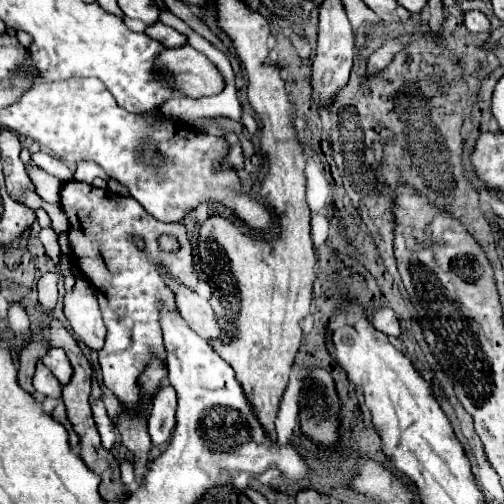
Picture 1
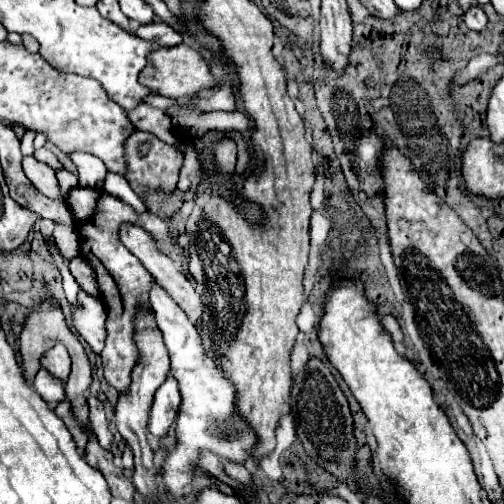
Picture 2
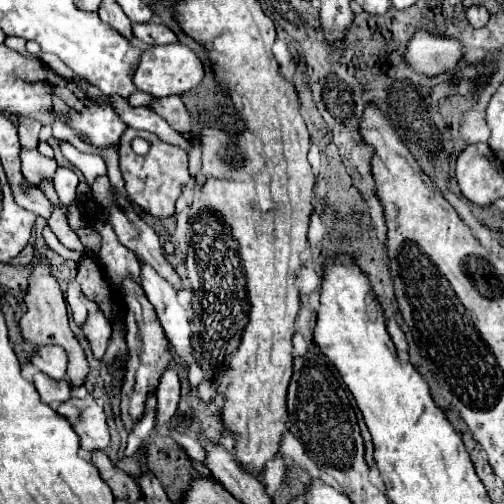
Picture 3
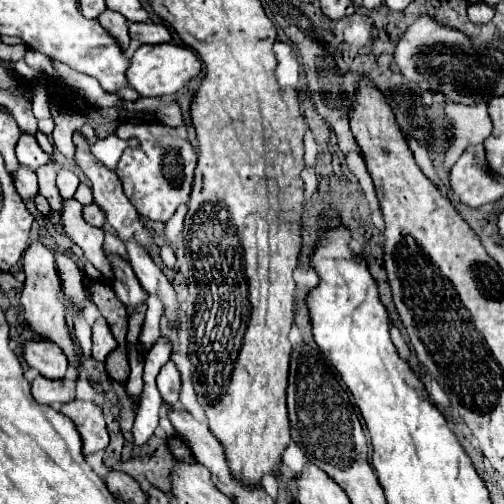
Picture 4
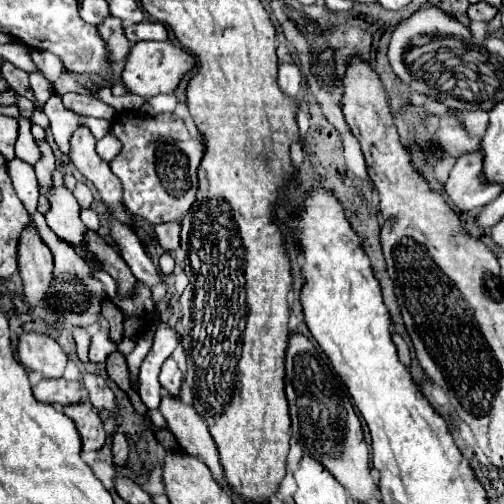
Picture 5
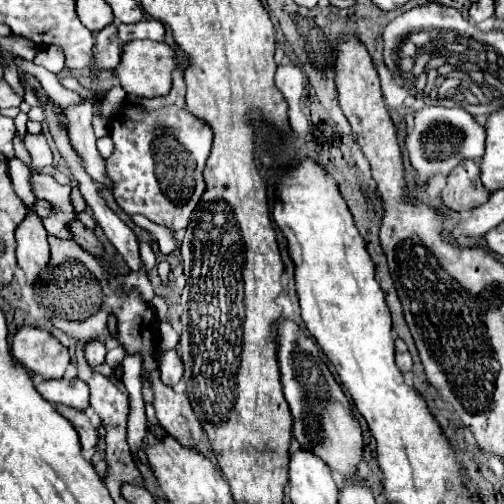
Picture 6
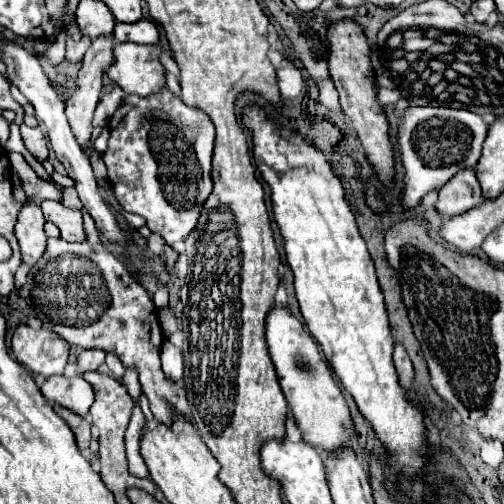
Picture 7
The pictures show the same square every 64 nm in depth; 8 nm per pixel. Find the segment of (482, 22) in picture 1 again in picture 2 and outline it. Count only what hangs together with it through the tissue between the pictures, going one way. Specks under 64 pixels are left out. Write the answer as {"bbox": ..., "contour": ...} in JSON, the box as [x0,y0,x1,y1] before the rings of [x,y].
{"bbox":[464,6,488,30],"contour":[[[472,6],[472,8],[464,14],[464,22],[466,22],[466,26],[468,26],[470,30],[484,30],[488,18],[486,18],[486,14],[484,14],[484,10],[482,10],[480,6]]]}

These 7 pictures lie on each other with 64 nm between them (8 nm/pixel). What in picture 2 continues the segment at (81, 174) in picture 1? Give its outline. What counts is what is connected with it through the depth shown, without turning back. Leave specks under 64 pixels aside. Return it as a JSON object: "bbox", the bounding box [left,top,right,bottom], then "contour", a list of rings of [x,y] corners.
{"bbox":[70,152,106,188],"contour":[[[72,152],[70,160],[76,164],[78,168],[78,182],[80,186],[86,188],[94,188],[98,180],[106,178],[106,166],[100,162],[98,156],[92,154],[84,154],[84,152]]]}

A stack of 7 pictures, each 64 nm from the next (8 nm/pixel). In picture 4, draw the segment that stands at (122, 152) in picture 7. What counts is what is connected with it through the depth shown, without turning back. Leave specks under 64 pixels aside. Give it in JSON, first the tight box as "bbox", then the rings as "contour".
{"bbox":[116,120,198,222],"contour":[[[120,120],[116,136],[122,140],[136,138],[140,142],[136,148],[126,148],[116,166],[116,174],[122,180],[126,198],[140,216],[156,222],[168,222],[180,204],[190,202],[194,168],[198,162],[196,148],[178,132],[178,128],[166,126],[164,122],[134,124]]]}

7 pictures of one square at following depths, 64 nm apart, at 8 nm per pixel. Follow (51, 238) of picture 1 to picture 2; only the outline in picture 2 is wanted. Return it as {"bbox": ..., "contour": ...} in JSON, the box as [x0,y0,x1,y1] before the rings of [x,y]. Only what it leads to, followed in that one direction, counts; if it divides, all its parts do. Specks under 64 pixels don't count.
{"bbox":[48,244,80,307],"contour":[[[48,244],[48,248],[50,248],[50,252],[54,254],[54,258],[56,258],[56,262],[58,262],[58,269],[62,275],[63,289],[68,302],[74,307],[80,307],[80,303],[77,300],[80,287],[70,273],[67,262],[64,262],[64,258],[58,254],[58,250],[56,250],[54,246]]]}

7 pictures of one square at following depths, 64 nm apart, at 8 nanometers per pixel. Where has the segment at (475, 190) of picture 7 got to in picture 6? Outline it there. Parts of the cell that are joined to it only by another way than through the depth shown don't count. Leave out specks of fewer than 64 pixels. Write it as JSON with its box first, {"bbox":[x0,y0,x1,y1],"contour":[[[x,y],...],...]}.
{"bbox":[440,162,490,214],"contour":[[[464,162],[450,172],[448,184],[442,190],[440,200],[442,200],[444,208],[458,212],[458,214],[466,214],[472,208],[484,204],[484,200],[488,196],[490,196],[490,192],[480,182],[478,164]]]}

